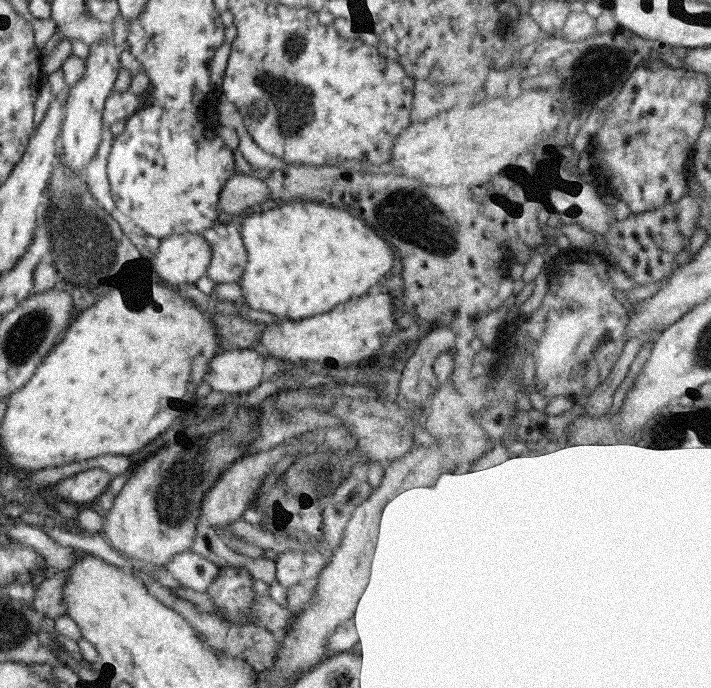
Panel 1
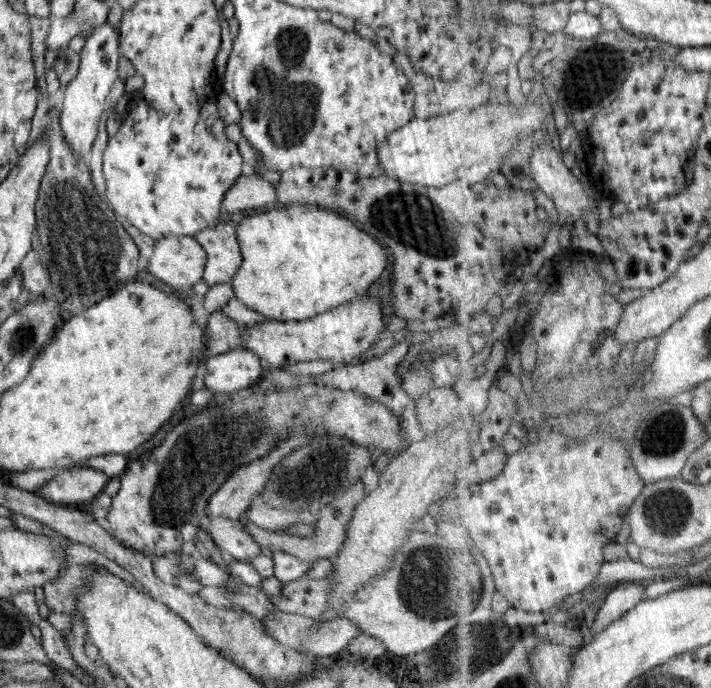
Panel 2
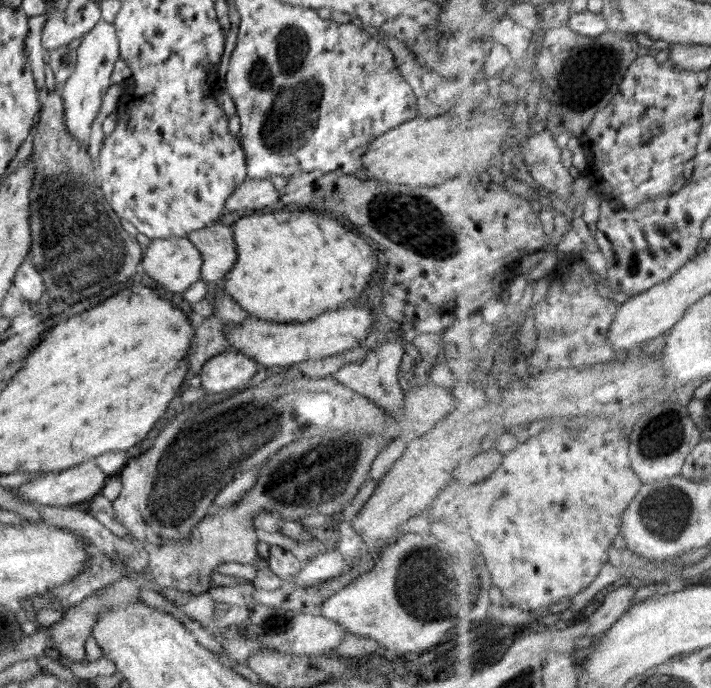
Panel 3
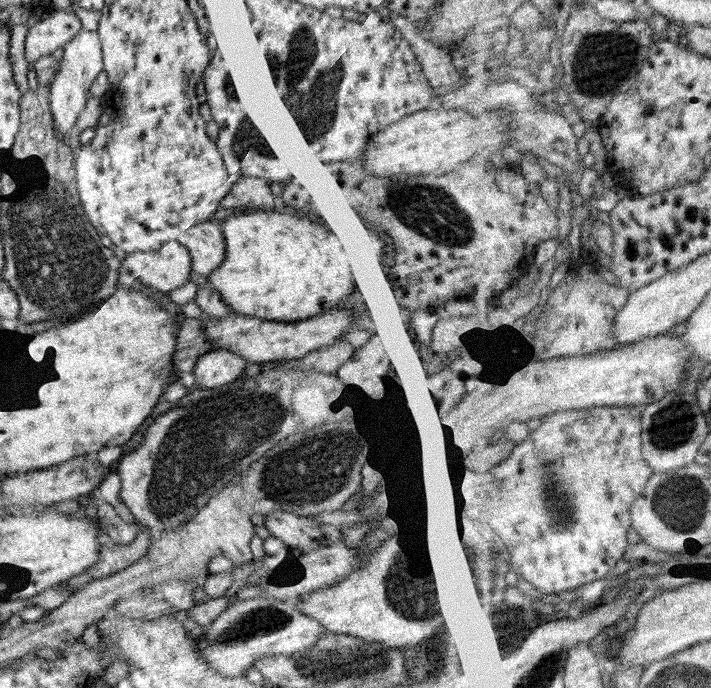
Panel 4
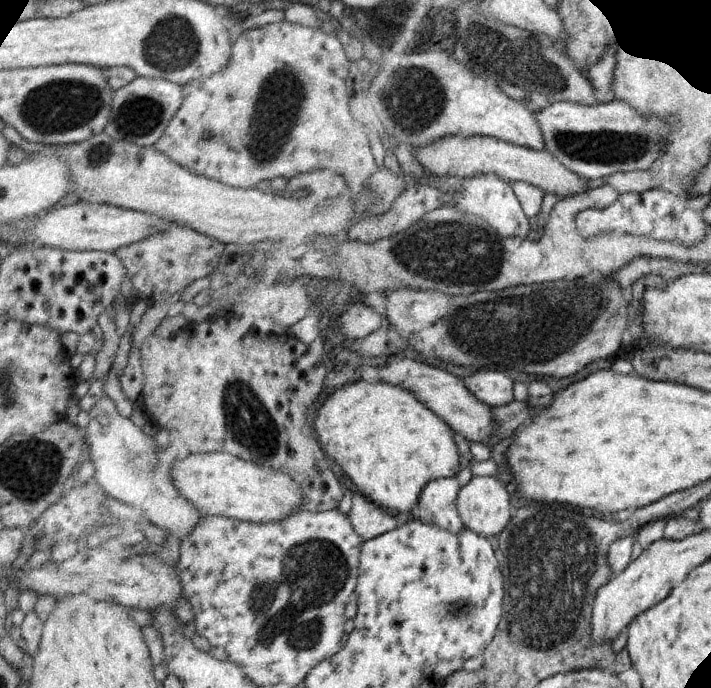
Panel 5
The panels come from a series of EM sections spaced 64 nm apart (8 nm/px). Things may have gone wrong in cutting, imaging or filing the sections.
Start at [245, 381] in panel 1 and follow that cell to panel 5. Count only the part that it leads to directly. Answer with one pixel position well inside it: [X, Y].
[493, 387]

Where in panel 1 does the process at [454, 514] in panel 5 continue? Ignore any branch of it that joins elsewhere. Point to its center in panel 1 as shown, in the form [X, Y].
[228, 253]

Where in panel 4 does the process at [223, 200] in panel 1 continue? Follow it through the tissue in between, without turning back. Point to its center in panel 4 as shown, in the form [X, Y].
[255, 194]

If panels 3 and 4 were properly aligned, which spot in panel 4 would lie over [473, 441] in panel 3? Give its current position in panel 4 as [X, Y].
[488, 430]

